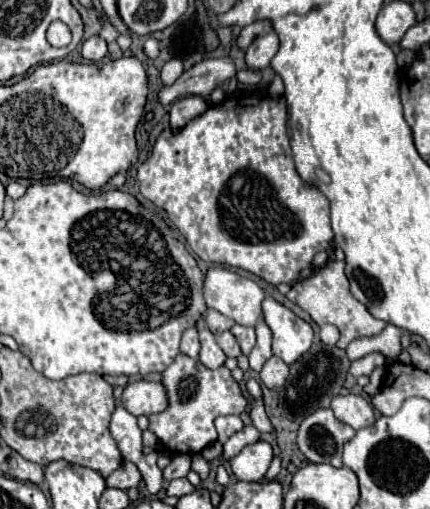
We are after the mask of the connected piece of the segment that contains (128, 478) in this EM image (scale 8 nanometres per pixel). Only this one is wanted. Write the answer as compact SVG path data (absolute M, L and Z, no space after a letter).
M122 462L118 466L118 470L114 470L108 478L106 478L108 486L112 488L122 488L122 490L128 490L128 488L136 488L140 482L142 482L142 474L138 472L138 468L130 462Z

